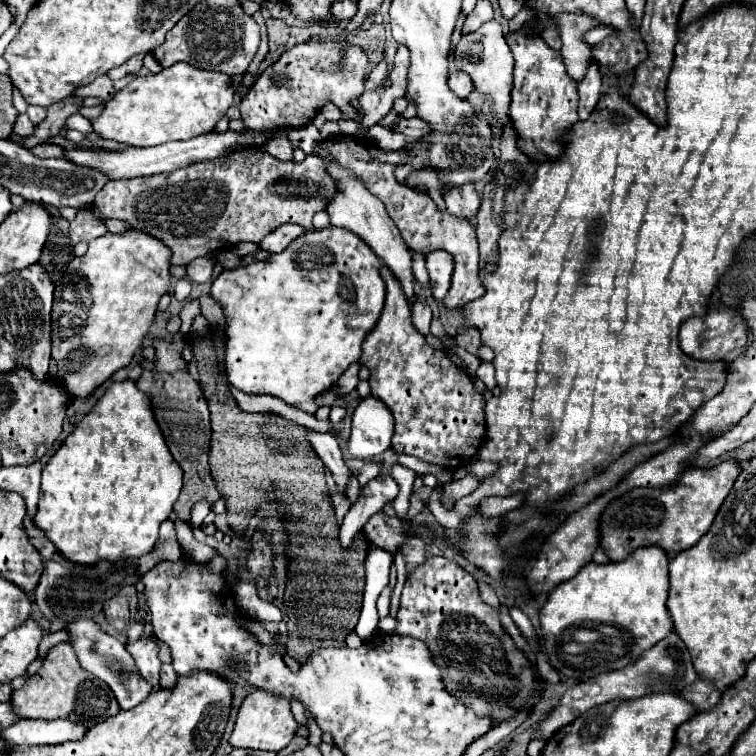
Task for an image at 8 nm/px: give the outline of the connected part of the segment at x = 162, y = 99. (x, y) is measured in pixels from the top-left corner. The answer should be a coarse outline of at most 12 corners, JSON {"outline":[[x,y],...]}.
{"outline":[[137,76],[91,120],[125,146],[189,140],[233,104],[231,78]]}

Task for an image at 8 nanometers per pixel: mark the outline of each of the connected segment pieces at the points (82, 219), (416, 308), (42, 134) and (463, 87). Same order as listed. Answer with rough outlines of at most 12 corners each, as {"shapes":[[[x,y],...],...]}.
{"shapes":[[[89,208],[77,210],[69,226],[73,244],[91,242],[107,232]],[[415,302],[413,324],[423,336],[429,334],[433,319],[427,304]],[[69,96],[47,108],[45,122],[29,138],[9,140],[31,148],[49,140],[79,112],[83,98]],[[449,74],[449,88],[467,98],[473,90],[469,74]]]}

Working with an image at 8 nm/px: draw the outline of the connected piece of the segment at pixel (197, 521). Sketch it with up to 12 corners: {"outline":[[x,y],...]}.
{"outline":[[205,500],[195,504],[191,515],[191,527],[200,528],[211,511]]}

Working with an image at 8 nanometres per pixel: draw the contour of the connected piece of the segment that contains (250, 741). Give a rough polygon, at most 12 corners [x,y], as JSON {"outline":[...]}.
{"outline":[[243,698],[233,748],[285,748],[297,722],[285,698]]}

